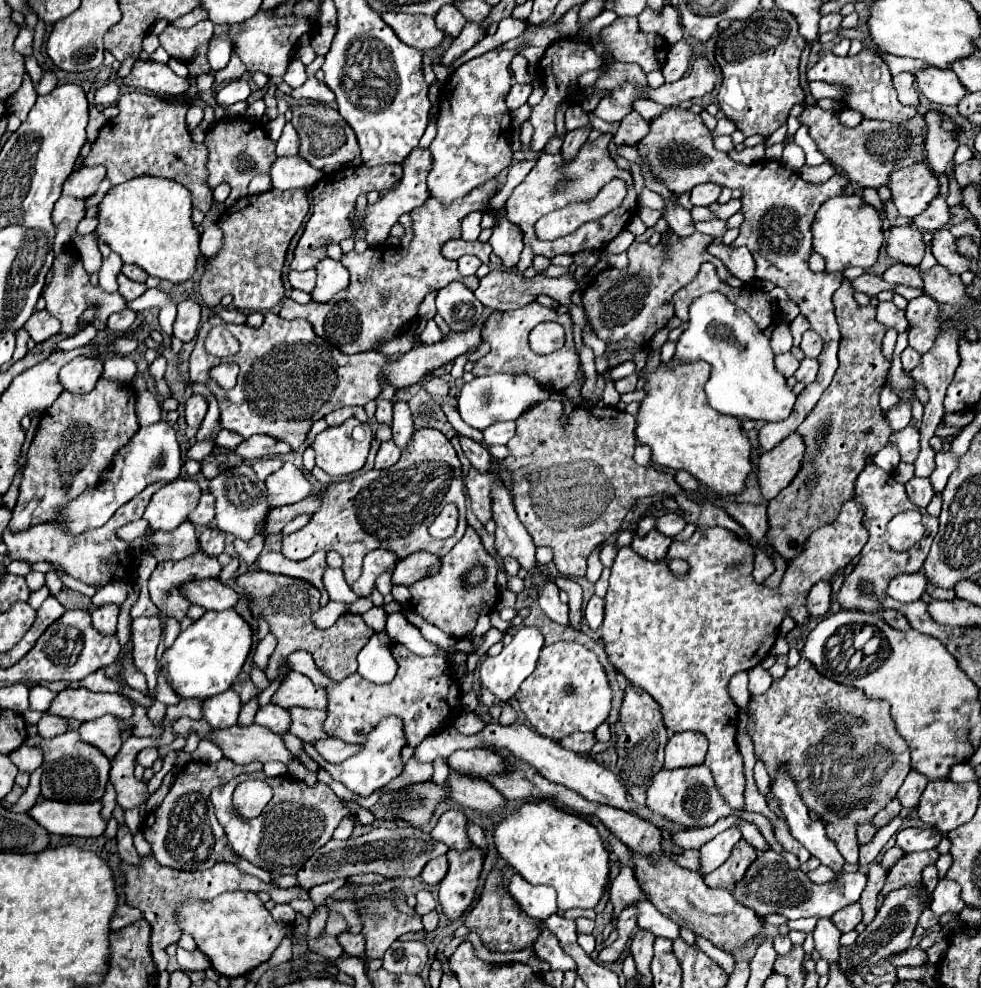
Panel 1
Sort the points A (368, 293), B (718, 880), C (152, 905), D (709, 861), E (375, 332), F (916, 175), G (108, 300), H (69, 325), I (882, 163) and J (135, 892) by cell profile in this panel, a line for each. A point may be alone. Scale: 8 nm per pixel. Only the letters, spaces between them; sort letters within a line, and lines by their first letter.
A E
B
C J
D
F
G H
I

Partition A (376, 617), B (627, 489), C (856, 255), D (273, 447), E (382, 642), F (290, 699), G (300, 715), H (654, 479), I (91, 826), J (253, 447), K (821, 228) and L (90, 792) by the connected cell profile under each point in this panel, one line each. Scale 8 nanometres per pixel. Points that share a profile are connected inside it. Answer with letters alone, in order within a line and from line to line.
A
B H
C K
D J
E
F
G
I
L

